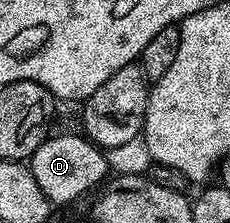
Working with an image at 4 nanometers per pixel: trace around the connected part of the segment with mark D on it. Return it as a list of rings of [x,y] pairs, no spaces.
[[[53,133],[41,142],[39,149],[35,149],[27,166],[39,184],[39,189],[43,189],[43,193],[49,198],[50,204],[73,203],[80,195],[87,194],[92,187],[100,188],[106,182],[105,174],[109,171],[109,163],[105,160],[105,155],[106,152],[84,134]]]

